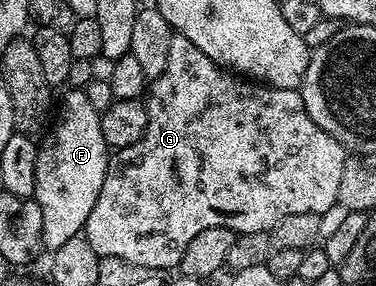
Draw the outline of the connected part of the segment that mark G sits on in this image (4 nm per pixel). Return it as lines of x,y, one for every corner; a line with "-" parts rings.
173,34
170,41
170,61
166,61
166,69
156,79
151,80
146,91
148,104
148,124
146,133
134,145
121,147
109,158
106,177
102,181
102,193
98,193
98,201
94,201
94,209
86,221
83,236
90,241
90,249
101,257
118,257
122,261
134,261
134,265
146,265
154,269
176,269
182,261
182,253
186,253
186,245
202,229
225,227
235,231
237,235
271,231
282,217
290,213
326,213
337,201
338,185
342,181
342,169
346,158
346,148
326,129
314,125
310,113
306,113
299,90
291,87
270,87
267,83
253,81
243,75
235,74
226,67
220,67
194,41
186,41
184,35

